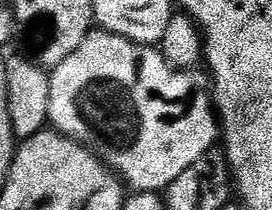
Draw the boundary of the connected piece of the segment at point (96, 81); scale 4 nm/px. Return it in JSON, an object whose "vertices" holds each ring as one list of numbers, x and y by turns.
{"vertices":[[95,28,84,39,84,43,80,43,80,47,76,47,76,51,72,51,72,55,68,55,68,59,64,59,64,63,60,63,50,73,50,119,49,124,53,126,57,132,64,137,73,137,74,140,82,142,87,147,94,147,98,137,111,137,116,144,122,149,110,149,104,153,105,164,109,165,123,182,131,190,139,193,158,193,165,191,183,171,188,171,188,167,192,167,192,163,196,163,196,159,200,159,210,149,215,148,216,142,220,137,220,121,216,116,215,106,212,104,212,93,208,88,208,77,205,72,198,73,197,68,175,68,166,61,160,48,152,45,137,45,134,41,116,35,115,33,107,33,106,30]]}

